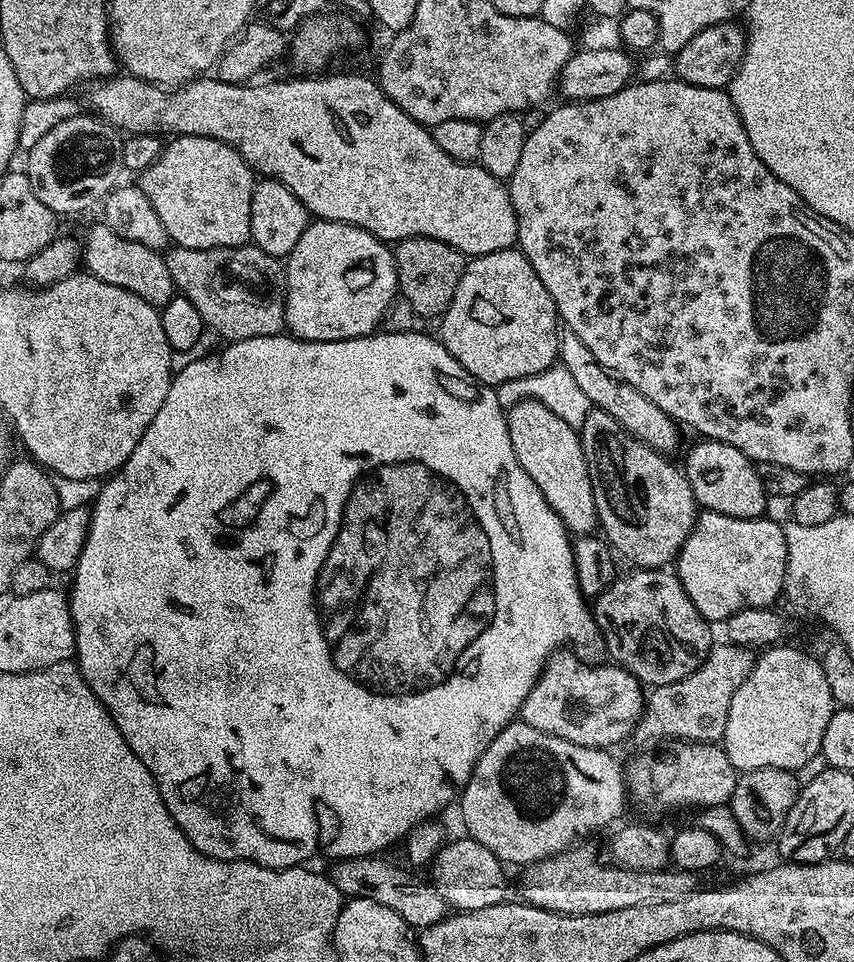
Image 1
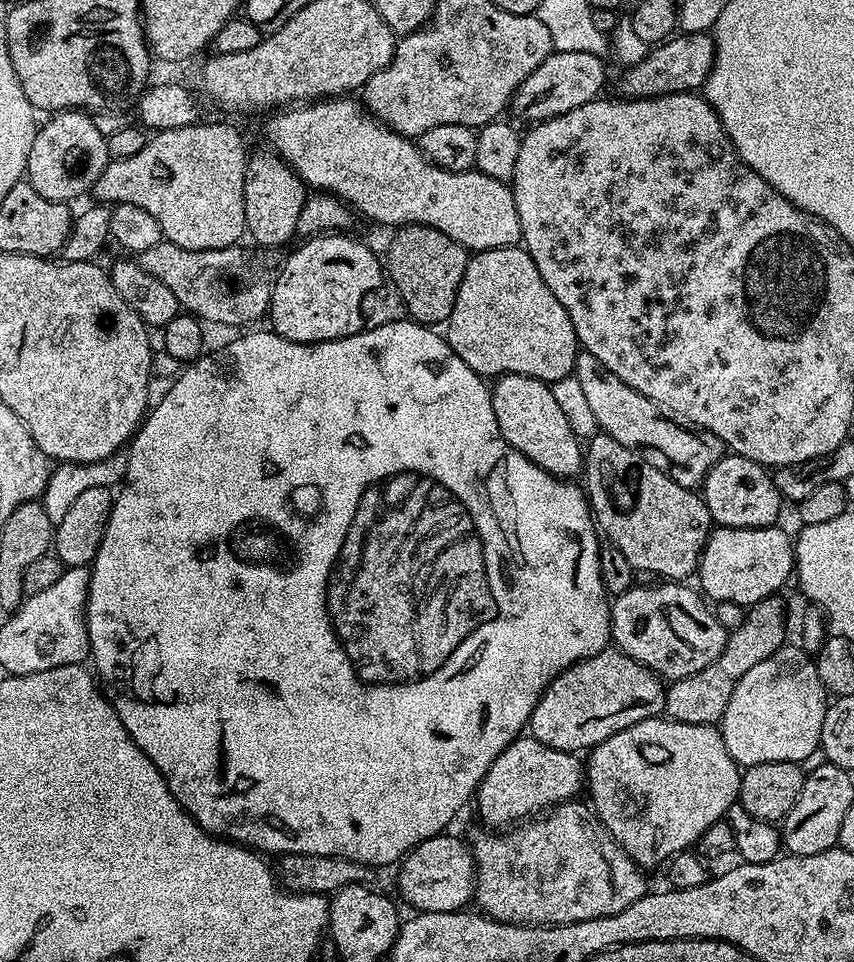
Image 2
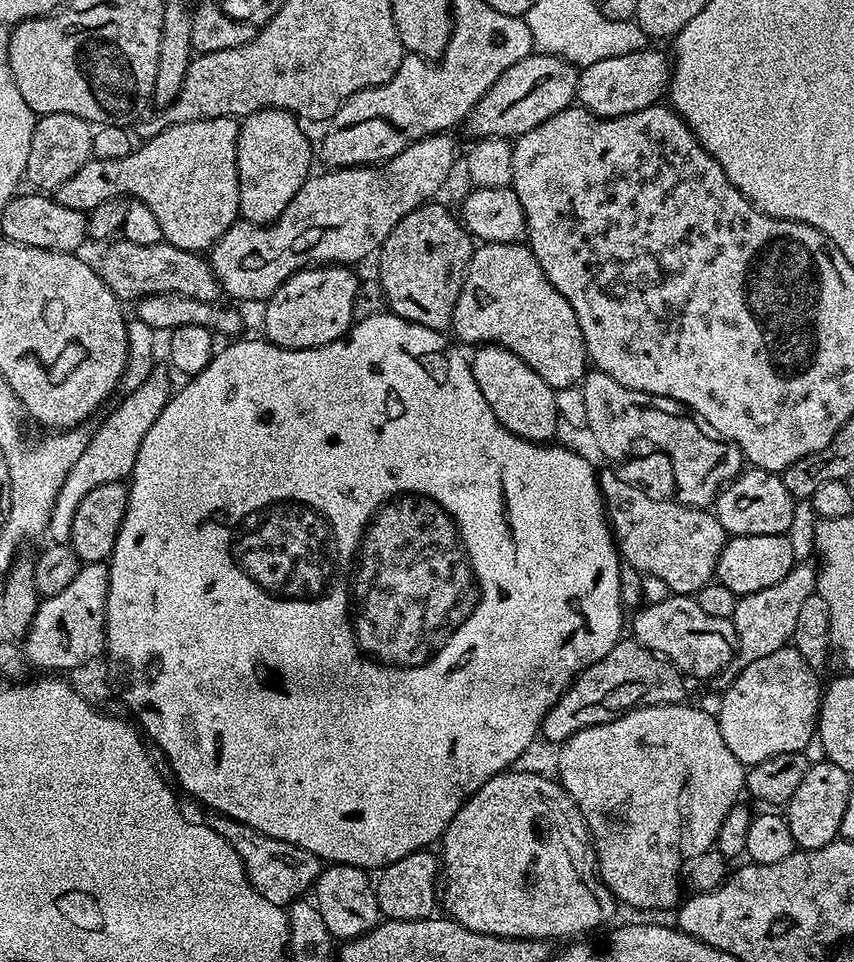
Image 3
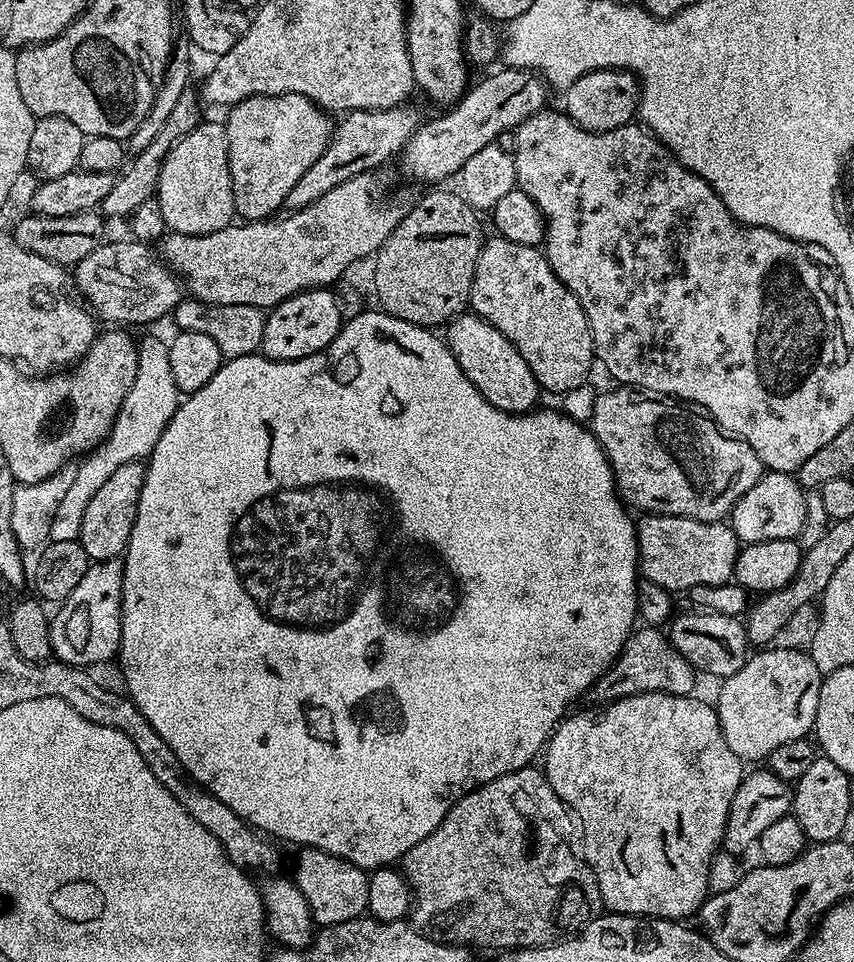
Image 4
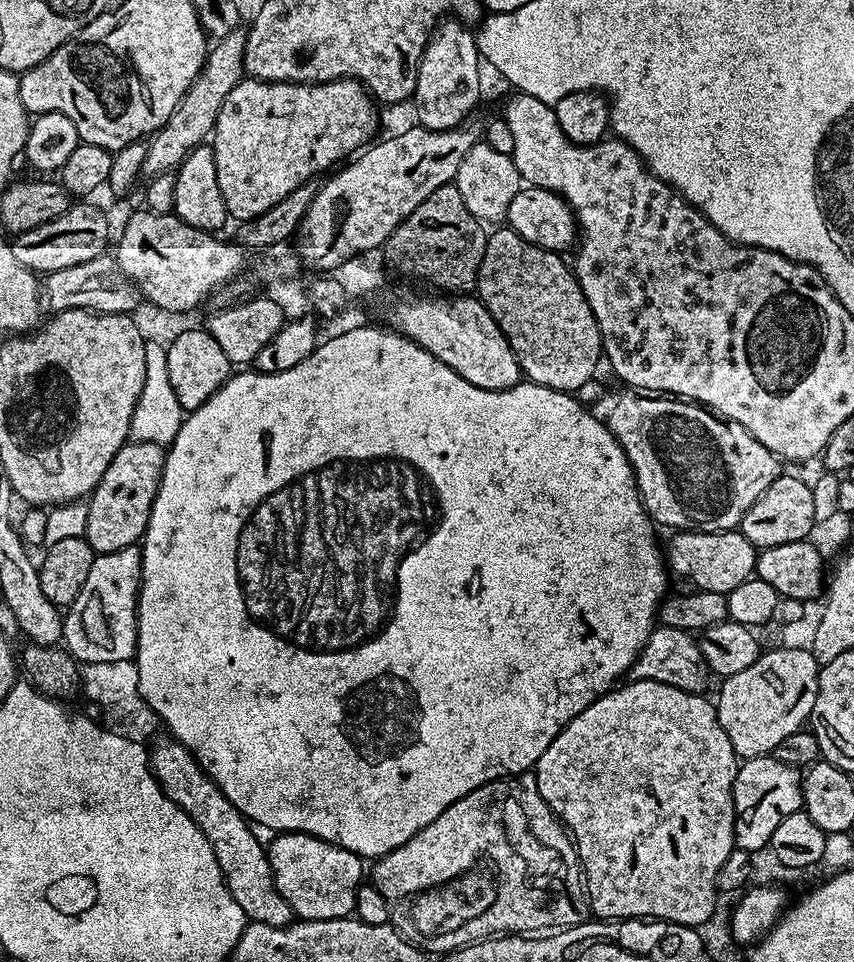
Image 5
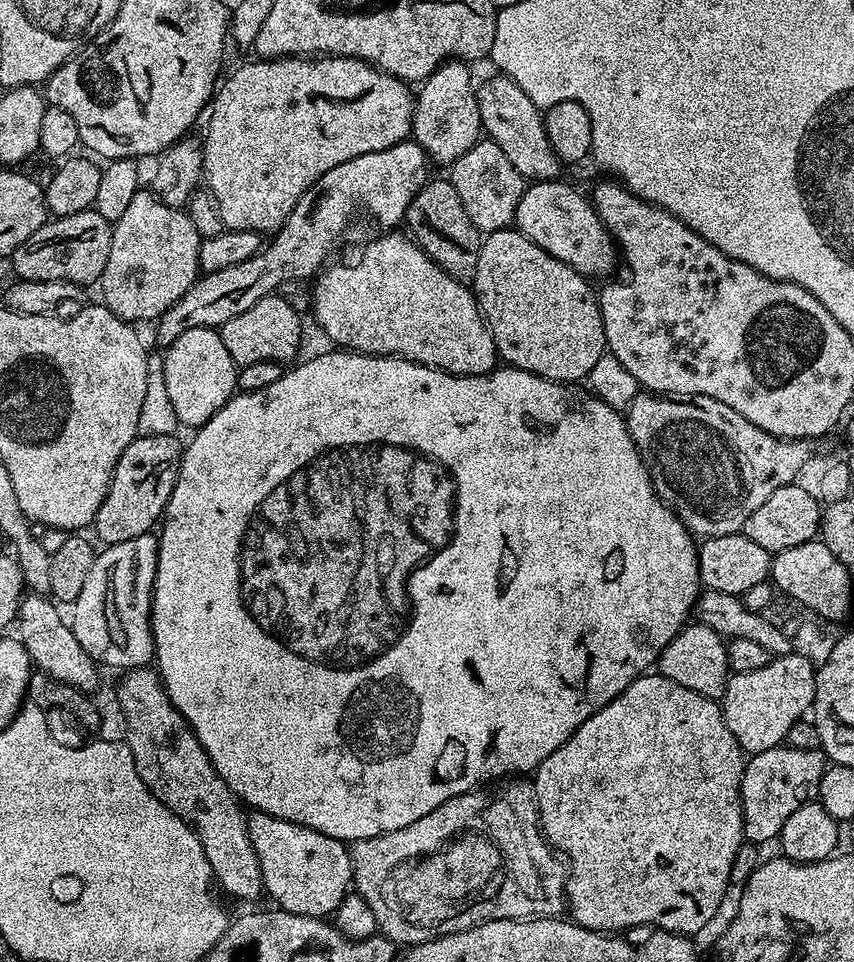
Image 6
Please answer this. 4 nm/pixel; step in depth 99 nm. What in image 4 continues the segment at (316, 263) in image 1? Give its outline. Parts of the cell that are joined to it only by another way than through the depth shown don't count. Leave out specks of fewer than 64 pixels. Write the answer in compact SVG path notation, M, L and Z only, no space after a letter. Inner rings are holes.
M311 288L277 304L264 317L260 352L270 360L297 360L323 352L340 332L340 301L335 291Z

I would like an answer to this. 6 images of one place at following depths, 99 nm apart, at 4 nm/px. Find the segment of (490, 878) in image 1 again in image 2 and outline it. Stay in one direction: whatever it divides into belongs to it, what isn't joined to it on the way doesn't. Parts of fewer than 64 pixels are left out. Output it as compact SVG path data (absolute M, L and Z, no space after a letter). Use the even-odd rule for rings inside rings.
M441 834L434 838L426 838L417 848L413 848L403 860L399 861L396 872L396 888L400 891L399 899L416 908L417 913L422 912L458 912L465 907L464 904L473 899L476 891L476 864L472 860L472 850L467 843L463 844L456 836Z

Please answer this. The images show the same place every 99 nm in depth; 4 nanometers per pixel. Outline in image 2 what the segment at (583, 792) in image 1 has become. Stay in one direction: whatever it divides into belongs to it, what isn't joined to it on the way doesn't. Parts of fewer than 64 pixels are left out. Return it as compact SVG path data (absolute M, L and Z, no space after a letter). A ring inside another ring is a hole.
M524 734L510 746L506 746L506 750L502 750L502 754L498 754L498 758L494 758L490 770L486 770L482 782L476 790L474 805L476 804L476 812L480 815L481 822L488 827L485 829L504 830L509 826L527 821L533 814L551 810L566 800L577 799L576 791L579 788L581 791L585 780L586 768L579 755L548 748L542 742L532 739L531 735Z

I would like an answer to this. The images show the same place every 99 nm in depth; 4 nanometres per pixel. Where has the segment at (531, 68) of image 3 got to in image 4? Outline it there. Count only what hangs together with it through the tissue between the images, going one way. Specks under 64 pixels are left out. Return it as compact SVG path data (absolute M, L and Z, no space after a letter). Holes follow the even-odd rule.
M505 67L503 71L496 72L477 84L475 81L456 101L454 107L445 111L448 112L445 116L440 116L429 124L421 123L417 127L416 133L409 138L408 145L398 157L398 163L404 167L404 172L410 179L425 180L428 186L436 186L439 185L436 184L439 180L444 180L447 176L455 177L462 170L462 166L466 166L466 161L478 154L478 150L497 143L503 132L511 133L519 124L526 122L526 118L530 118L547 105L544 103L548 100L548 92L550 93L549 85L535 71L509 67Z

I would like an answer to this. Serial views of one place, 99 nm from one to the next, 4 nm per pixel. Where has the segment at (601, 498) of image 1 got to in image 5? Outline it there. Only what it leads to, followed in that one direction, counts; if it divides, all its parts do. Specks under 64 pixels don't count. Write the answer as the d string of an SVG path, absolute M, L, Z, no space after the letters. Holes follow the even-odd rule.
M739 530L731 532L681 532L666 544L666 564L673 573L685 576L693 589L727 594L734 586L753 579L758 549Z

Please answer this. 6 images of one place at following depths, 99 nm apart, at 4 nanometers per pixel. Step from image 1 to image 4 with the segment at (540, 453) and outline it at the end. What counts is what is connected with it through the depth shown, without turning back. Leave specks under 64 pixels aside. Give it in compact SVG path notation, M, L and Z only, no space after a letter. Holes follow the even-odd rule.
M461 314L446 325L446 343L454 354L462 374L470 378L473 386L498 410L523 414L537 407L536 399L542 396L539 382L534 378L526 358L518 354L515 346L490 322L475 314Z

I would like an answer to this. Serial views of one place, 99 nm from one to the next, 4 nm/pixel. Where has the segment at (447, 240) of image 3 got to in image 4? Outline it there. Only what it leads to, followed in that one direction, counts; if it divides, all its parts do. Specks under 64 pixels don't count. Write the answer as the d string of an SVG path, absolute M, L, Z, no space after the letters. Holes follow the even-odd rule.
M428 190L424 197L417 199L411 210L402 218L402 222L398 222L398 226L394 226L394 230L390 234L390 238L386 238L386 242L382 242L382 246L376 251L374 263L376 265L372 268L372 284L376 287L376 296L380 299L379 307L383 311L389 312L394 318L402 318L411 324L417 324L423 328L431 328L433 330L447 325L449 320L456 319L469 307L472 299L472 283L474 282L474 270L478 266L478 254L482 250L486 233L480 229L480 220L477 209L472 208L464 201L464 197L460 195L459 191L452 190L452 192L436 192L440 190Z

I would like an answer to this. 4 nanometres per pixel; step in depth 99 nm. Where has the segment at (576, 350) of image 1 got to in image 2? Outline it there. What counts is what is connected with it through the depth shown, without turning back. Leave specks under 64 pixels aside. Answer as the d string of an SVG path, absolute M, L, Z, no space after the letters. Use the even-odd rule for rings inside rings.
M583 350L576 353L576 371L574 373L582 385L582 391L596 419L596 427L601 433L614 442L622 442L632 452L646 461L650 466L662 470L678 486L699 489L703 485L708 471L726 454L724 443L705 428L681 420L674 410L666 410L666 406L658 406L650 398L638 394L638 390L630 390L626 382L614 378L594 354Z

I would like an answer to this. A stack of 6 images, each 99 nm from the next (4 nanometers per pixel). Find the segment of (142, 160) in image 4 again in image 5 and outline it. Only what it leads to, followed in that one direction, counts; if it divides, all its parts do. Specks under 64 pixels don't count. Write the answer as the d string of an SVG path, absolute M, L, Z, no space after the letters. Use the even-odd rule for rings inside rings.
M243 27L236 28L226 38L215 41L208 49L208 59L204 68L194 78L188 93L178 102L174 114L157 132L151 133L147 141L144 168L153 173L170 172L179 169L180 164L194 149L201 147L213 135L218 110L222 110L222 102L226 102L226 94L234 90L234 86L245 79L244 55L246 54L247 31Z

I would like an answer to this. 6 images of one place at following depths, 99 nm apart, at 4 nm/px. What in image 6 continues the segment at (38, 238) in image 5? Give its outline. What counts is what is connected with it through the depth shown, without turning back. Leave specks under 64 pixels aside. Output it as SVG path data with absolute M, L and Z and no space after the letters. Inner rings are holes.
M93 210L49 219L12 252L10 263L22 280L65 280L77 286L95 285L106 270L106 258L110 258L112 229L113 225Z

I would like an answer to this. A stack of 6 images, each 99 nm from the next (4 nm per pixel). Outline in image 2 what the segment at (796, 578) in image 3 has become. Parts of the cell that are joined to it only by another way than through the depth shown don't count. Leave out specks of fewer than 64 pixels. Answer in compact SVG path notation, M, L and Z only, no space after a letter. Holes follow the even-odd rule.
M779 595L768 596L759 600L745 611L744 621L731 629L728 641L722 654L706 670L698 670L698 674L690 674L681 680L671 681L664 693L664 712L678 722L687 724L719 725L726 714L726 706L730 702L730 694L734 694L734 686L758 662L770 658L779 648L785 647L784 635L788 632L788 624L784 621L784 604Z

